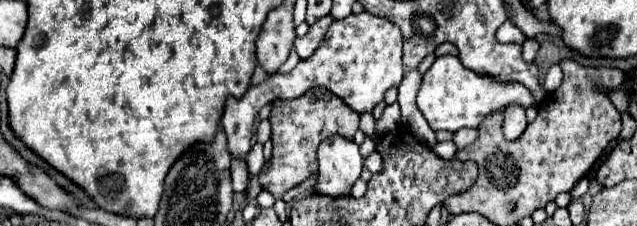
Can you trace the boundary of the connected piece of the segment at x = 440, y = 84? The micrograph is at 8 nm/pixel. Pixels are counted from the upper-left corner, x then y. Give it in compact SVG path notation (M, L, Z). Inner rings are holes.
M442 55L436 57L434 65L424 73L422 77L422 85L418 89L416 95L416 105L422 111L422 115L426 117L428 125L438 131L438 129L446 129L446 131L458 131L462 127L478 127L482 123L482 119L492 113L498 111L502 107L508 107L510 103L522 105L522 107L534 107L534 95L528 87L520 85L520 83L496 83L492 79L480 77L474 71L466 69L458 57L454 55Z

